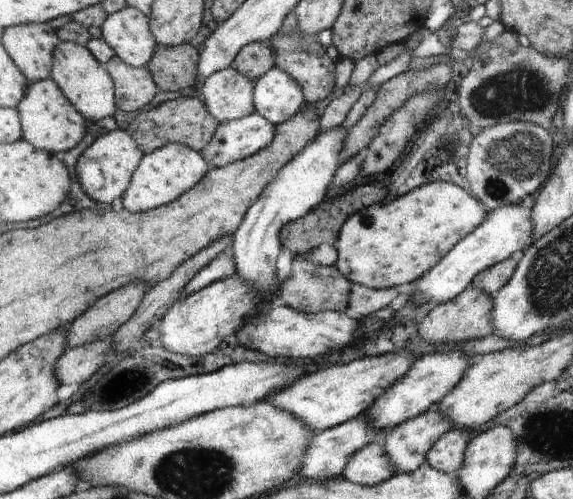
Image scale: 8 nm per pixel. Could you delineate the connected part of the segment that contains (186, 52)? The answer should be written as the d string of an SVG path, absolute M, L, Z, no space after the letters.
M191 43L174 47L157 45L146 67L160 91L181 91L187 86L197 85L199 57L200 51Z

